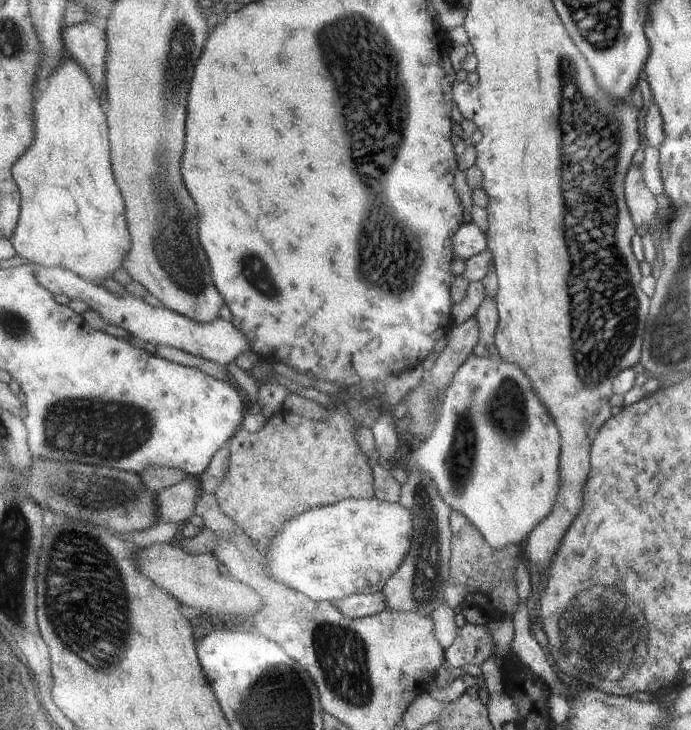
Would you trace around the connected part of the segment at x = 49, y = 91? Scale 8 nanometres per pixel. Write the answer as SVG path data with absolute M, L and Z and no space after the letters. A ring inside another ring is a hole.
M69 57L41 88L41 98L35 100L35 142L13 170L22 202L18 227L10 241L26 261L43 267L58 266L97 286L105 286L102 282L123 268L131 242L125 224L125 202L113 176L110 128L95 86L85 68Z

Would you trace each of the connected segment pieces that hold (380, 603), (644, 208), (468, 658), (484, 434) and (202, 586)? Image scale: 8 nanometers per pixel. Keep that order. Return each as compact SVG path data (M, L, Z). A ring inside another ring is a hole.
M383 591L373 594L351 594L345 598L335 600L334 605L343 612L347 618L361 619L367 616L373 616L387 609L385 606L385 594Z
M633 166L627 173L624 188L626 189L626 199L631 211L631 216L637 228L645 223L651 226L655 221L657 212L657 200L643 178L641 166Z
M466 623L459 628L457 640L451 648L446 649L446 664L453 669L461 669L463 666L473 665L481 666L495 654L495 642L491 638L491 632L487 630L485 624Z
M478 351L455 374L433 434L414 454L411 452L408 466L409 471L419 468L429 472L443 500L454 512L467 516L491 548L503 550L509 544L523 546L531 530L553 512L561 486L561 448L559 428L523 368L507 364L498 355L484 358Z
M173 541L139 548L135 562L137 568L143 568L143 576L157 582L161 590L165 590L171 596L177 596L177 600L182 604L199 607L205 614L216 614L220 618L225 618L227 614L251 616L257 614L263 606L263 598L253 588L241 584L231 574L225 576L219 572L222 562L214 554L195 556L185 552Z

